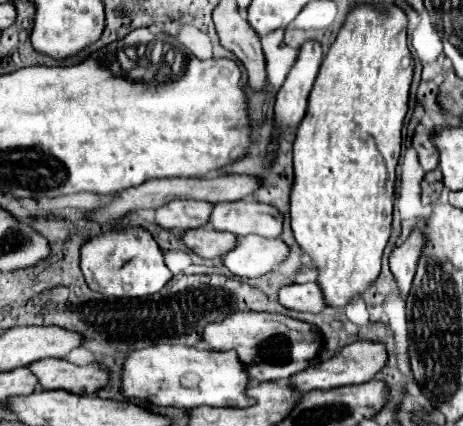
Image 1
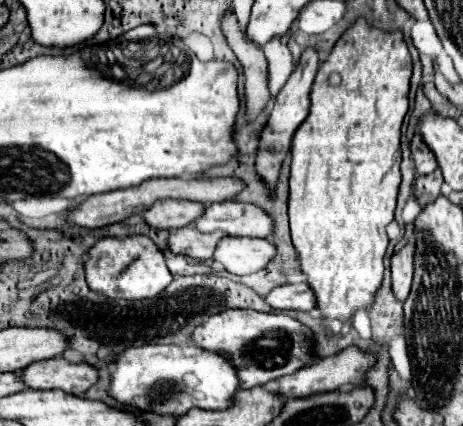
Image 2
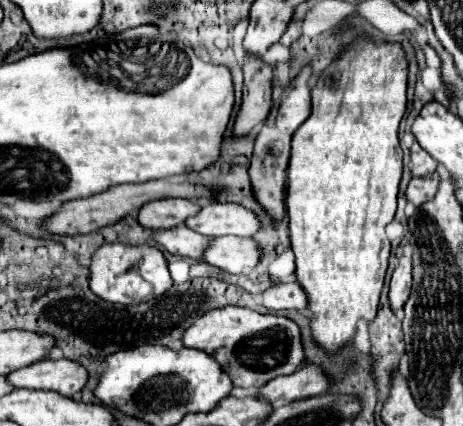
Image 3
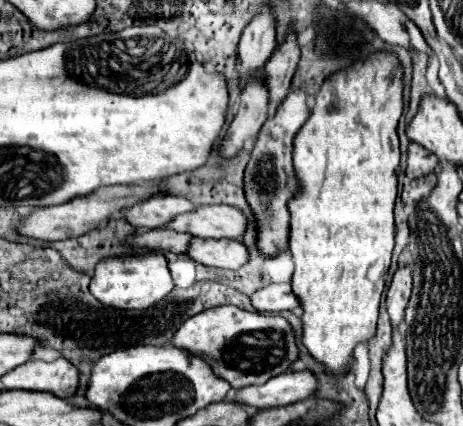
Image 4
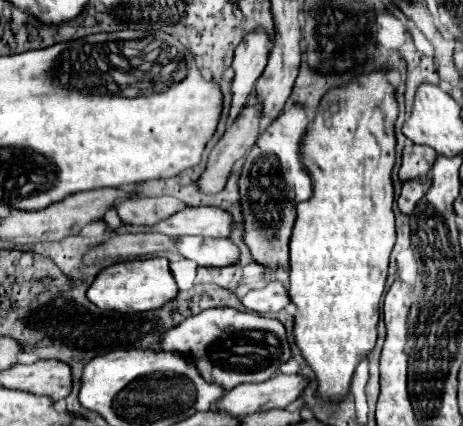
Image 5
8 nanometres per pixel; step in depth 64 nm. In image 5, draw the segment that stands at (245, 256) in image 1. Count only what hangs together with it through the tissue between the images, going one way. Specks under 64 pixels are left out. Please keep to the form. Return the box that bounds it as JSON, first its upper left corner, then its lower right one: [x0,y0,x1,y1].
[176,236,238,266]

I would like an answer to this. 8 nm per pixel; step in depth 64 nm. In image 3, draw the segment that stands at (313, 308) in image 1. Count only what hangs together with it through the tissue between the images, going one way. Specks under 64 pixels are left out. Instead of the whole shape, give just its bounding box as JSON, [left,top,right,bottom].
[260,282,308,312]

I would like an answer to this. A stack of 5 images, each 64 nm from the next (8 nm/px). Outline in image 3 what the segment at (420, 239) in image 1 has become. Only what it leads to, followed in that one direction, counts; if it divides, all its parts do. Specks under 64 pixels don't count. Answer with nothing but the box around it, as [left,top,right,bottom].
[388,256,412,312]

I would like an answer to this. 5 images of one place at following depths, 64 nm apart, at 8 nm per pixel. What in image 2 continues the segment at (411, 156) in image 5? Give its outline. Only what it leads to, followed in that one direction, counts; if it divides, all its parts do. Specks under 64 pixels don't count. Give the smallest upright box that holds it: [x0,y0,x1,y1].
[410,134,438,174]

